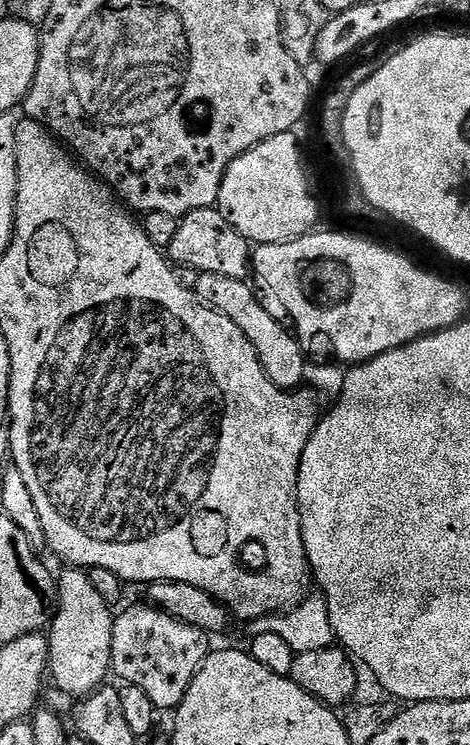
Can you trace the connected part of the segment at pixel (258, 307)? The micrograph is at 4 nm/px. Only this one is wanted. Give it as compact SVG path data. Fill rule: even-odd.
M206 272L198 278L198 286L195 293L197 298L208 308L222 313L226 318L235 320L236 325L243 332L248 333L248 340L251 344L255 344L256 352L260 355L260 362L263 364L264 370L268 373L270 379L277 382L285 382L284 380L290 379L291 376L299 377L301 375L302 353L299 344L294 342L291 335L284 336L281 340L272 340L272 336L268 332L281 330L282 324L276 320L271 311L267 312L269 309L256 297L251 283Z

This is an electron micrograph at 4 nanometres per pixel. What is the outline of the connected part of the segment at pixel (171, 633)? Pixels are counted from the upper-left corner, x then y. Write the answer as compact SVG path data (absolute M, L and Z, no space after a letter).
M141 602L112 621L112 666L113 677L124 680L127 686L138 686L157 710L175 710L182 702L194 674L202 666L210 651L209 633L198 626L190 626L159 608Z

